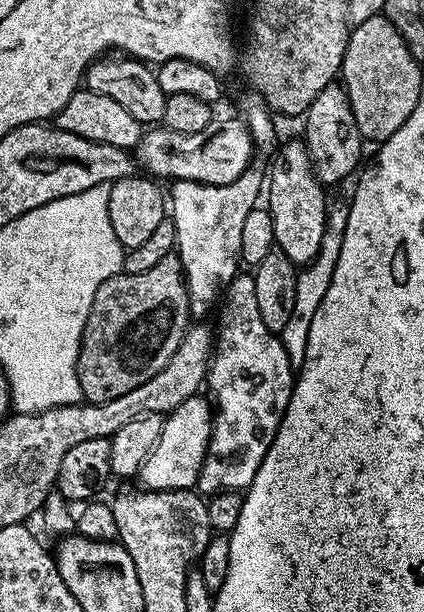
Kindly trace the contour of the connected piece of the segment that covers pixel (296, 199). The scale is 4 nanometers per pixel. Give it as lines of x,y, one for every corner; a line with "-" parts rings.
301,139
290,140
286,145
279,147
273,153
274,165
268,168
268,196
270,192
270,201
268,207
272,214
272,228
274,230
274,242
277,248
284,250
288,258
296,266
305,266
311,264
320,250
320,242
324,242
324,230
326,229
326,209
328,199
326,200
327,189
318,180
314,172
314,164
309,156
309,150

